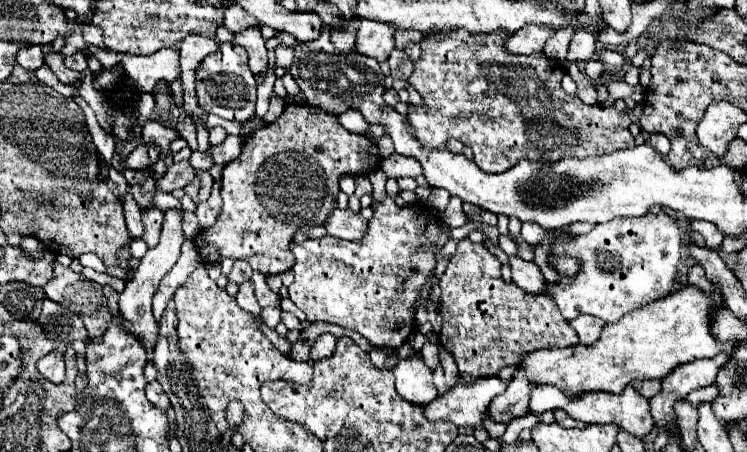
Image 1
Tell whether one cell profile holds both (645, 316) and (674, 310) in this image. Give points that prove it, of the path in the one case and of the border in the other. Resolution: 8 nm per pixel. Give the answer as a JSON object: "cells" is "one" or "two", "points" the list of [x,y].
{"cells":"one","points":[[663,326]]}

